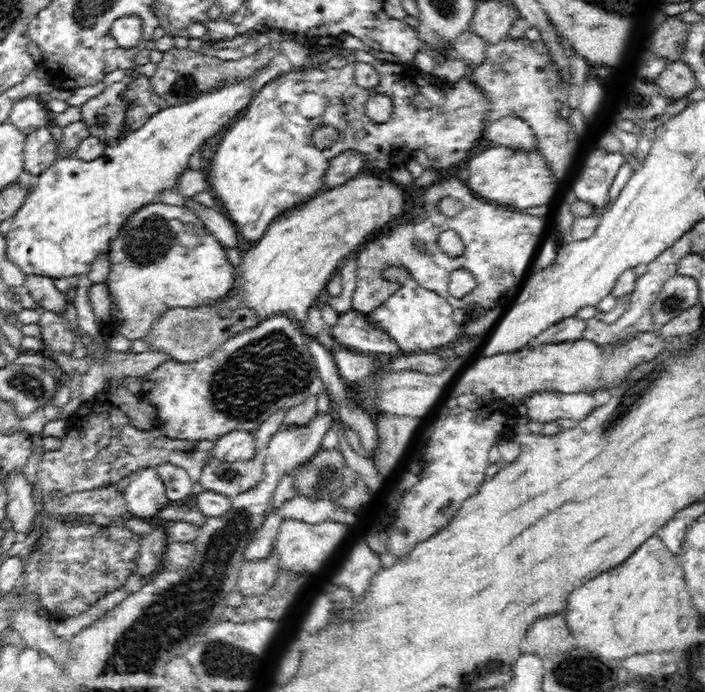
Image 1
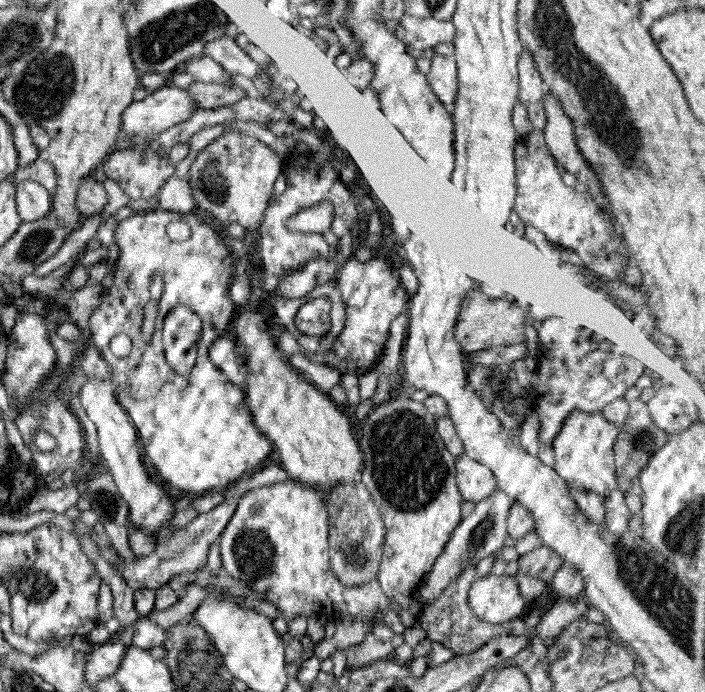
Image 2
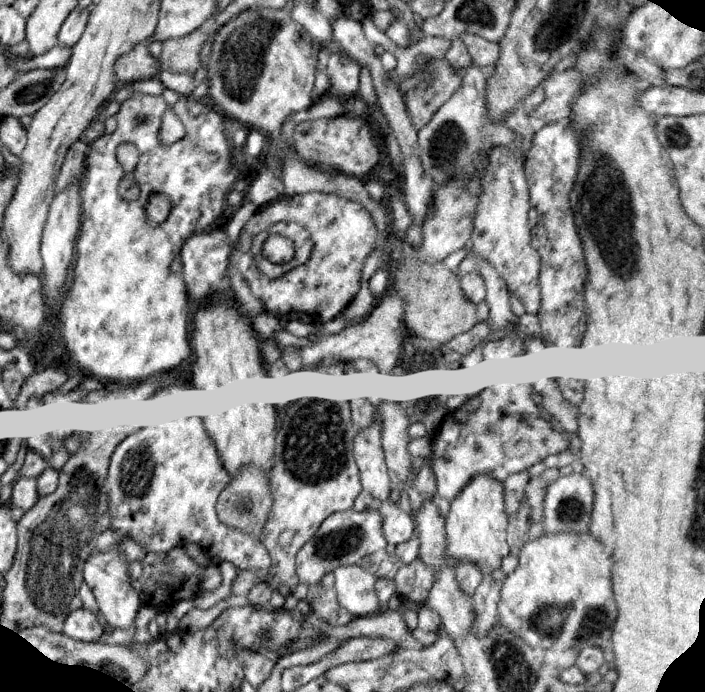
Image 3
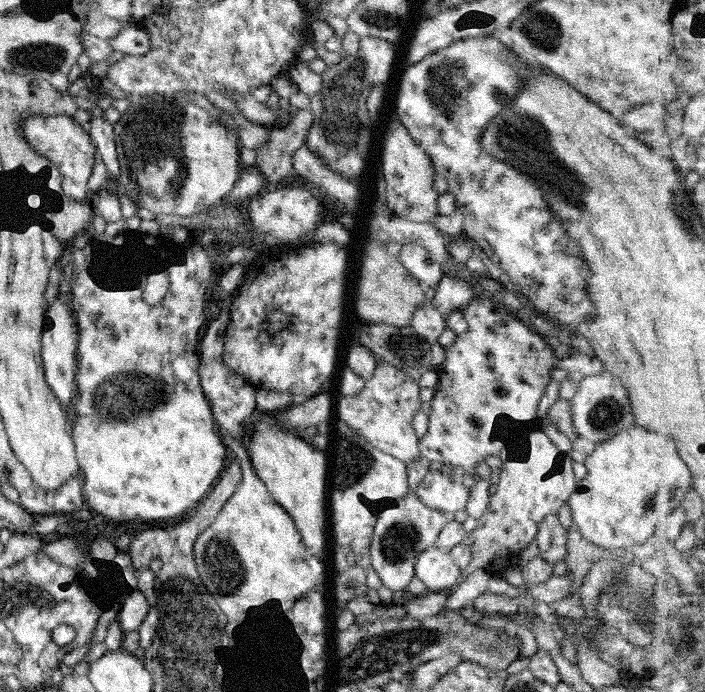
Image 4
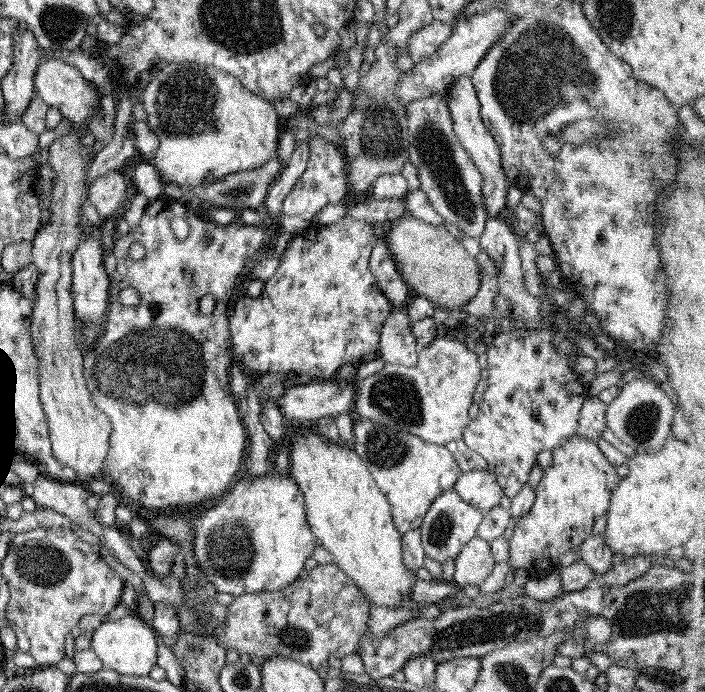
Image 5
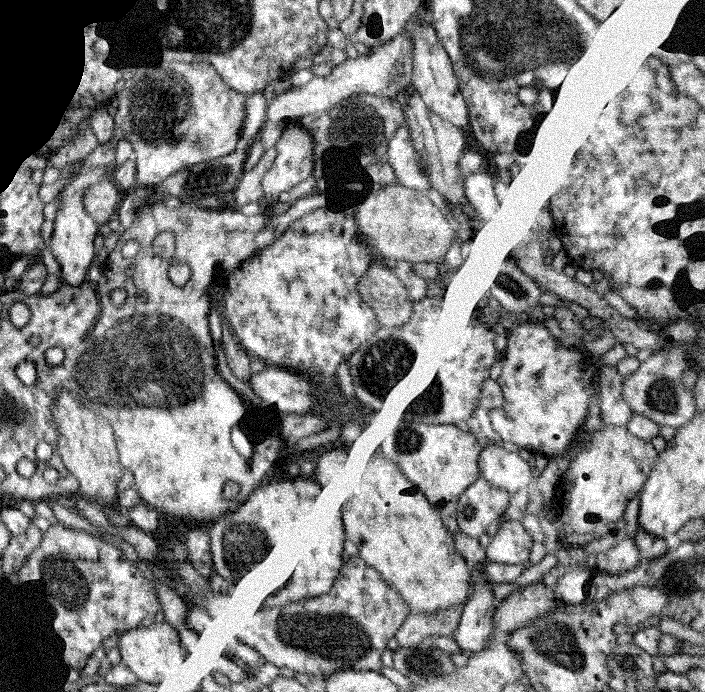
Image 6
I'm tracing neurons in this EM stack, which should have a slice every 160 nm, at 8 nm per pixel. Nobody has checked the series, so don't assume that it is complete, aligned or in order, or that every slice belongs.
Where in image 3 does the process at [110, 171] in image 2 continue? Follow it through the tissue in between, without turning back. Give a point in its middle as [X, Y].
[180, 55]

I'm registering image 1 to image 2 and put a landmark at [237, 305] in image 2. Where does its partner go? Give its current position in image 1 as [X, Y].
[392, 184]

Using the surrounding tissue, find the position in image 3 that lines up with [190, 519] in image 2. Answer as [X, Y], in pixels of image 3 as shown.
[96, 393]

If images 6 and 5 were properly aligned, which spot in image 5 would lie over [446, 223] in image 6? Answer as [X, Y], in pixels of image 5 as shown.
[459, 255]

